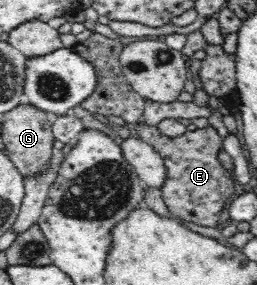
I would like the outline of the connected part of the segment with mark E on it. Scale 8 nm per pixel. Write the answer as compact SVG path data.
M143 117L138 119L134 131L140 140L152 146L164 160L167 175L161 187L162 198L172 215L200 227L219 227L218 221L226 201L236 191L233 174L218 159L223 149L223 138L210 125L187 131L181 136L169 137L162 134L157 126L150 126L144 121Z

